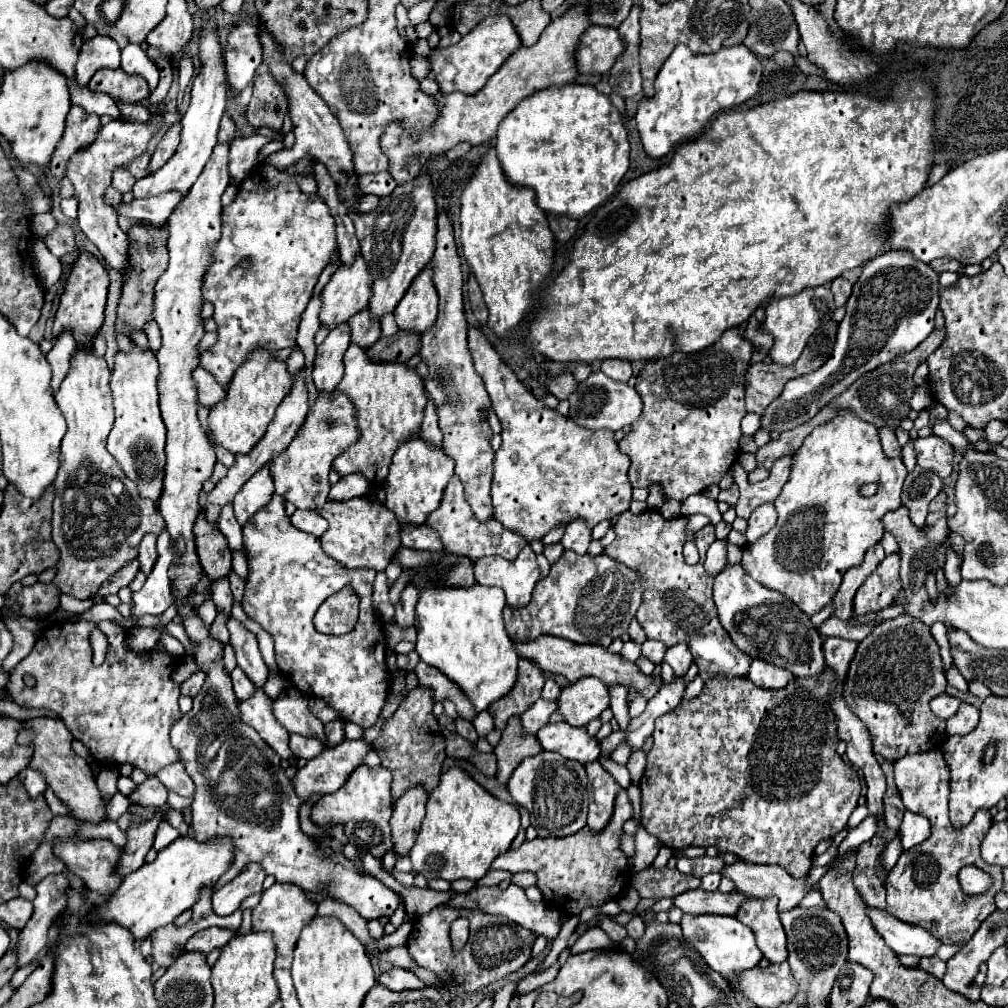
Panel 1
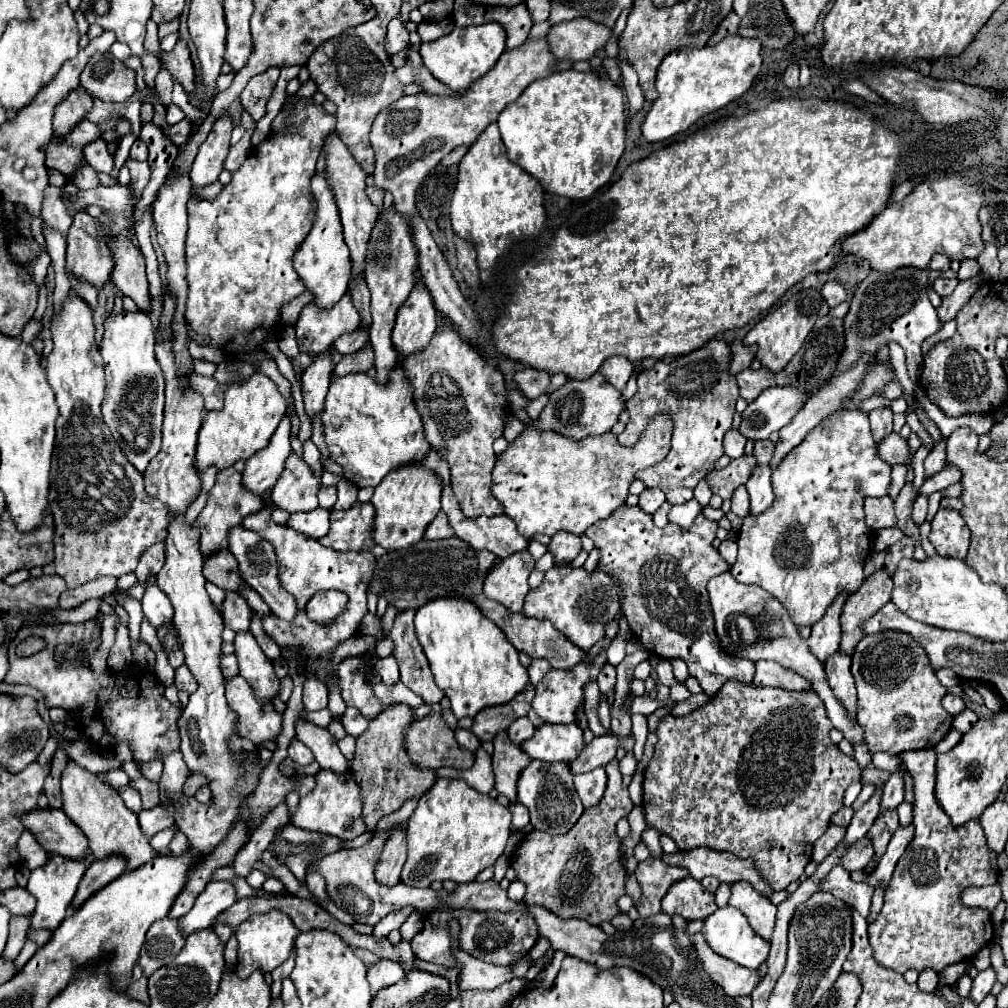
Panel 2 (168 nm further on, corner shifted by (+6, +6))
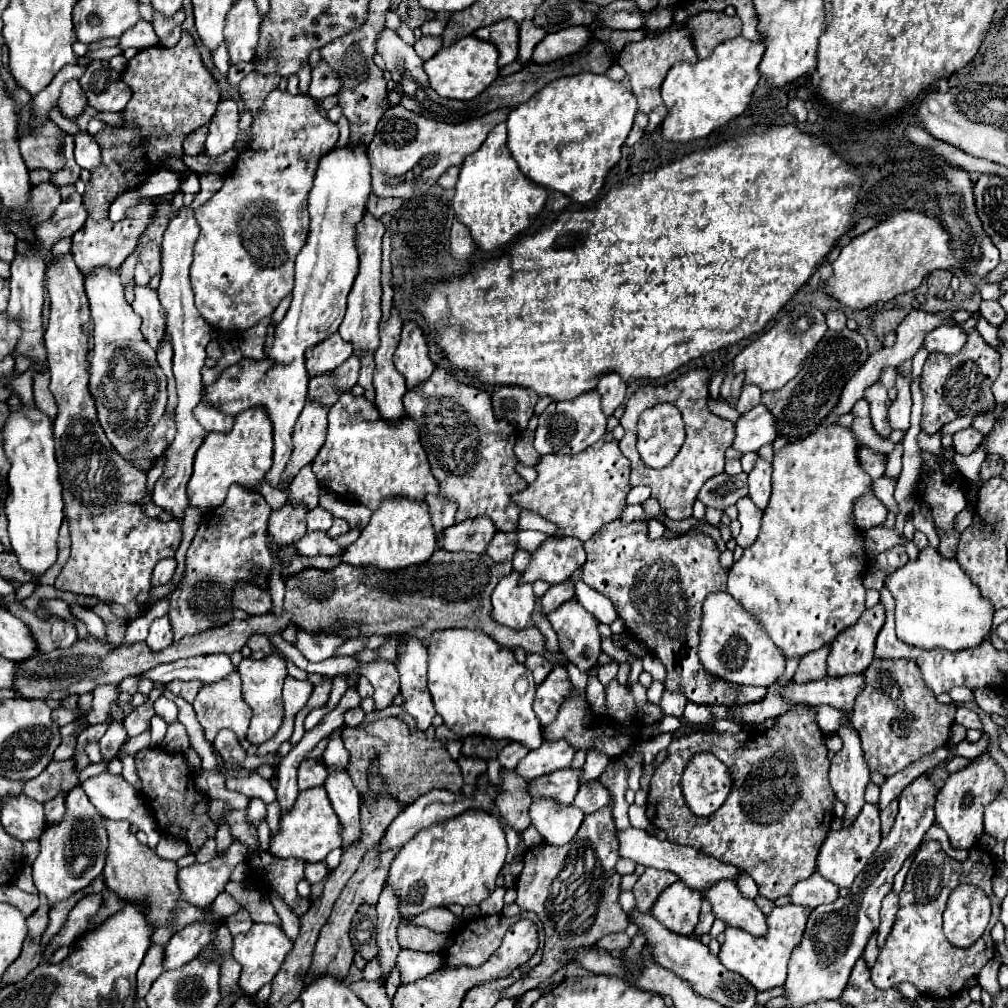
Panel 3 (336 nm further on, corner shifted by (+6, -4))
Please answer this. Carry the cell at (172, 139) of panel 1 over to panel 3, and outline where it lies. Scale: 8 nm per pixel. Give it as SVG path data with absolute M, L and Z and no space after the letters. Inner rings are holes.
M199 127L197 131L193 131L191 135L185 137L183 153L185 155L199 155L199 153L203 153L205 139L207 139L207 127Z

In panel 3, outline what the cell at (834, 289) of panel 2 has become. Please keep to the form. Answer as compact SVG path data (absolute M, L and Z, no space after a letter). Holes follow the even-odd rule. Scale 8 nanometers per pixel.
M835 309L835 311L829 311L825 317L827 317L827 325L829 325L829 329L833 329L833 331L841 331L841 329L845 329L845 321L847 321L847 317L845 317L843 311Z

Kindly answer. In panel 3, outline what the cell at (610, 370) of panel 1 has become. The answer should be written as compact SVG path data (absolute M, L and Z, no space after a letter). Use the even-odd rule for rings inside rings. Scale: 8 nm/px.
M607 373L599 379L597 391L601 395L601 409L607 417L613 415L613 411L625 401L625 391L627 385L621 381L621 377L617 373Z

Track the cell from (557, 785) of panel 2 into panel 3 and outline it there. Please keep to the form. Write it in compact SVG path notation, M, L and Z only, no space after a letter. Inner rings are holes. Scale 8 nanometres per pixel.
M533 799L529 809L533 827L551 845L569 843L583 823L583 813L573 805L559 805L551 799Z

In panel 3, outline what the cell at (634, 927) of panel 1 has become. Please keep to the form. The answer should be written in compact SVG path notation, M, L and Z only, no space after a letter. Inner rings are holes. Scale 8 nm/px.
M611 933L607 937L603 937L595 947L601 947L605 951L613 951L613 949L627 949L629 947L629 937L625 933Z

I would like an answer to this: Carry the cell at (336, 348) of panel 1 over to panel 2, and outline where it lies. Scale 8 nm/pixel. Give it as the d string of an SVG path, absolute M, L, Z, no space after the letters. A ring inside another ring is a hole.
M325 351L321 355L313 357L313 363L303 373L303 401L307 415L315 415L323 409L323 401L327 395L327 387L333 373L333 361L331 351Z

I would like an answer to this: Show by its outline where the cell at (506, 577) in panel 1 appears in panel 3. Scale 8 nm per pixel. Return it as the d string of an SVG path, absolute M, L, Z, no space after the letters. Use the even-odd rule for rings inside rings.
M513 571L513 575L503 577L491 595L493 621L505 627L511 627L515 631L521 631L533 625L531 613L535 609L533 587L519 585L519 575L521 573Z

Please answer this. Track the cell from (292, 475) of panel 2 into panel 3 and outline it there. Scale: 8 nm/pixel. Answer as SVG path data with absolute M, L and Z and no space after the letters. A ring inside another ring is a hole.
M287 503L283 509L273 511L269 519L271 543L275 543L279 549L293 547L295 539L305 535L305 517L307 517L305 505Z

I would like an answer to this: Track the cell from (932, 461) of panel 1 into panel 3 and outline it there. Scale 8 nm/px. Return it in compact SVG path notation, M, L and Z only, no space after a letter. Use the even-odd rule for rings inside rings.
M859 447L857 459L859 459L859 463L861 463L861 467L865 469L867 475L871 475L873 479L883 477L883 473L885 473L885 455L875 453L867 447Z

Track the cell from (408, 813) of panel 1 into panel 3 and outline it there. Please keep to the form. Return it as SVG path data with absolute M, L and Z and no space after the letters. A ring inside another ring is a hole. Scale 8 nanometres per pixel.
M385 887L379 903L377 903L377 947L379 947L379 963L381 963L381 983L387 983L391 969L397 963L397 953L401 951L397 943L397 925L399 925L399 903L393 889Z

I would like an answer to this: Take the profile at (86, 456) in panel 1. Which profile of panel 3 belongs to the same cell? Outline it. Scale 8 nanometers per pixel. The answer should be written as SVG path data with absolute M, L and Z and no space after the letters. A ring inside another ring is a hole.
M73 255L55 257L47 267L47 291L51 303L51 317L45 331L45 347L47 347L47 369L51 375L51 393L59 405L59 413L55 419L55 449L59 461L59 475L63 483L63 501L65 501L65 517L71 523L71 557L63 567L61 575L55 581L59 591L71 591L75 595L97 597L103 603L113 603L113 613L125 625L143 617L149 611L151 597L151 573L157 561L165 557L173 557L181 543L181 527L175 521L161 523L157 519L147 517L141 511L141 499L145 497L145 473L135 469L131 461L117 455L109 439L105 437L95 411L95 401L89 393L89 361L87 361L87 339L89 339L89 303L83 289L85 275L77 269Z

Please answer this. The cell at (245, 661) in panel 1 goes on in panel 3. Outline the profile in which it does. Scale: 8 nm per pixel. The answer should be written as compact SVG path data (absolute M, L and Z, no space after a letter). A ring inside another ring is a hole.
M267 655L259 661L245 657L241 661L241 665L237 667L237 671L241 673L243 699L253 711L251 723L249 723L249 729L247 729L247 741L253 743L253 745L261 745L267 739L271 739L277 733L277 729L281 727L281 721L283 721L281 689L283 689L283 681L287 677L287 667L285 667L285 661L279 655Z

